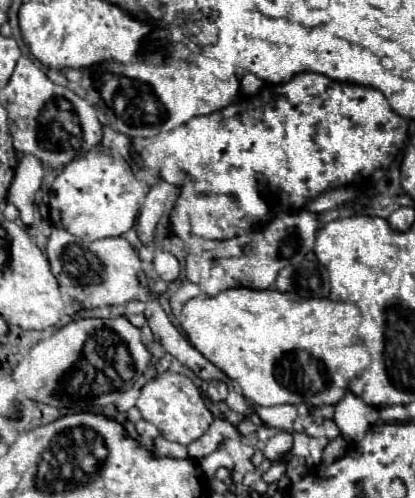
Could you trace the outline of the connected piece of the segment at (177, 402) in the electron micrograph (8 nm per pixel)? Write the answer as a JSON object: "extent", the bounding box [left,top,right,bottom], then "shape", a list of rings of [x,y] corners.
{"extent":[135,373,213,445],"shape":[[[157,373],[153,379],[149,379],[141,391],[135,407],[141,413],[141,419],[157,427],[157,431],[167,441],[175,441],[179,445],[189,445],[197,441],[207,427],[213,423],[211,411],[205,407],[199,389],[193,385],[191,379],[175,373]]]}

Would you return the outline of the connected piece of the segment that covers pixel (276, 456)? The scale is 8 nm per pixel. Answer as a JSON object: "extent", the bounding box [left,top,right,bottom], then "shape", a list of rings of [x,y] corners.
{"extent":[263,433,293,463],"shape":[[[277,433],[273,439],[267,441],[265,449],[263,449],[263,455],[267,461],[271,463],[277,463],[281,461],[283,457],[287,457],[291,453],[291,447],[293,447],[293,439],[289,433]]]}

